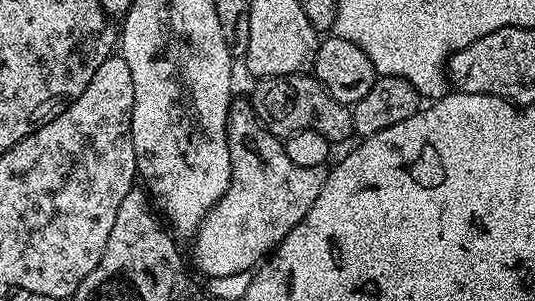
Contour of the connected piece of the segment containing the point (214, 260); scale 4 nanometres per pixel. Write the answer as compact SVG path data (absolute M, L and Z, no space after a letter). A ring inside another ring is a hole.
M239 100L232 101L231 115L227 117L227 143L229 144L229 152L231 153L231 183L229 184L229 188L225 192L225 196L221 196L221 200L217 200L215 207L205 216L205 220L199 225L199 231L193 235L193 242L195 242L195 266L201 273L208 274L211 278L231 278L234 274L245 273L244 275L246 275L248 272L254 271L274 251L275 247L283 243L285 236L289 236L289 232L293 227L301 224L301 220L309 212L309 208L313 208L313 200L317 200L317 196L321 196L321 188L327 179L327 166L301 168L298 164L293 164L293 160L289 160L289 156L285 156L283 142L280 139L275 139L255 119L254 112L256 113L256 111L253 109L252 103L250 101L247 102L239 102Z

